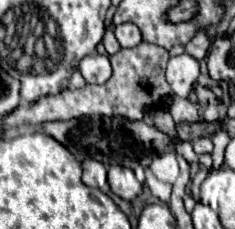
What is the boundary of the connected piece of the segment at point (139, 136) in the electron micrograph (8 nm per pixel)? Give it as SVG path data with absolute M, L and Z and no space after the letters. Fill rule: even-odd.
M82 116L76 120L54 120L40 126L48 136L58 140L62 146L70 150L70 154L78 160L100 160L104 166L128 166L138 168L150 164L152 158L176 152L174 140L164 134L160 128L148 124L146 120L124 120L124 116Z

